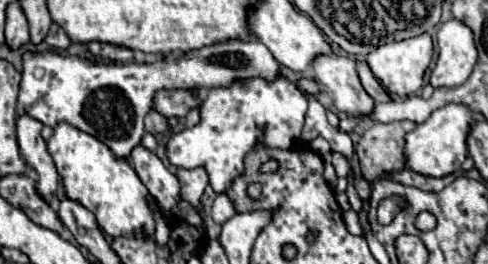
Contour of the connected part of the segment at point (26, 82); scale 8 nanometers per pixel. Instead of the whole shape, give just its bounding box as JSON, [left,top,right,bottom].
[17,39,279,159]

